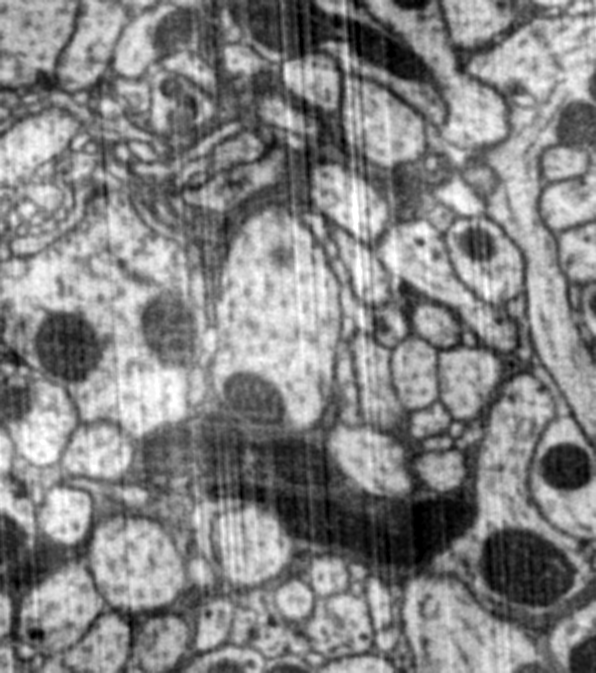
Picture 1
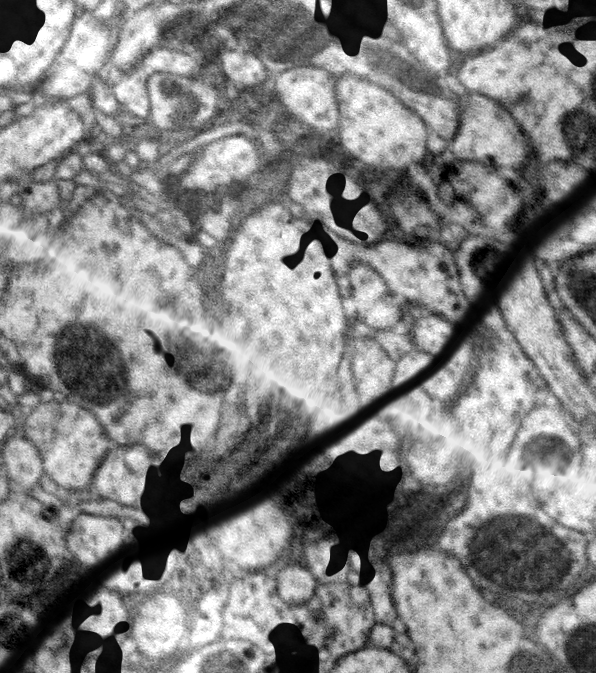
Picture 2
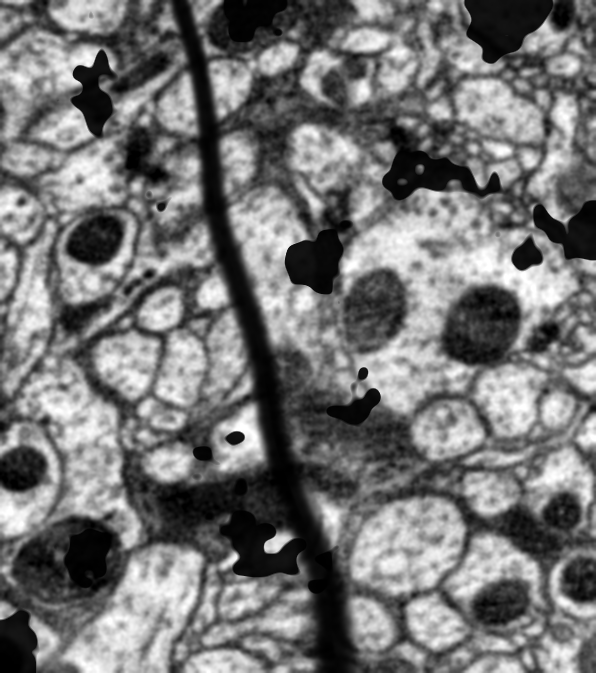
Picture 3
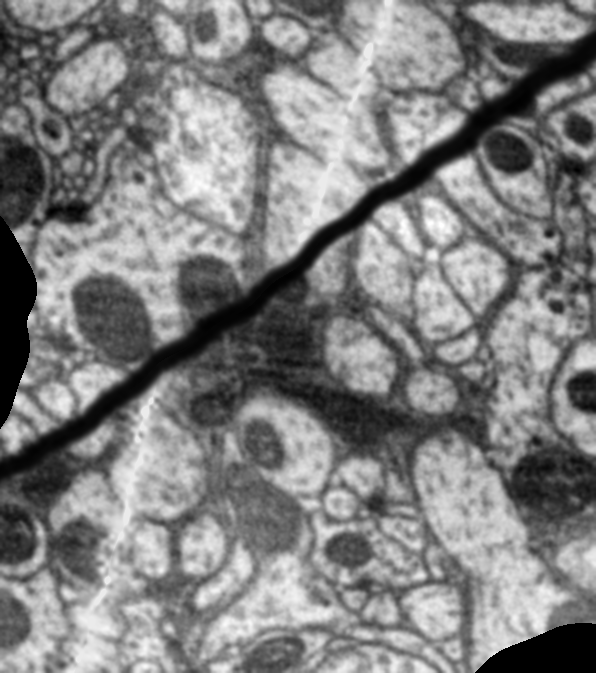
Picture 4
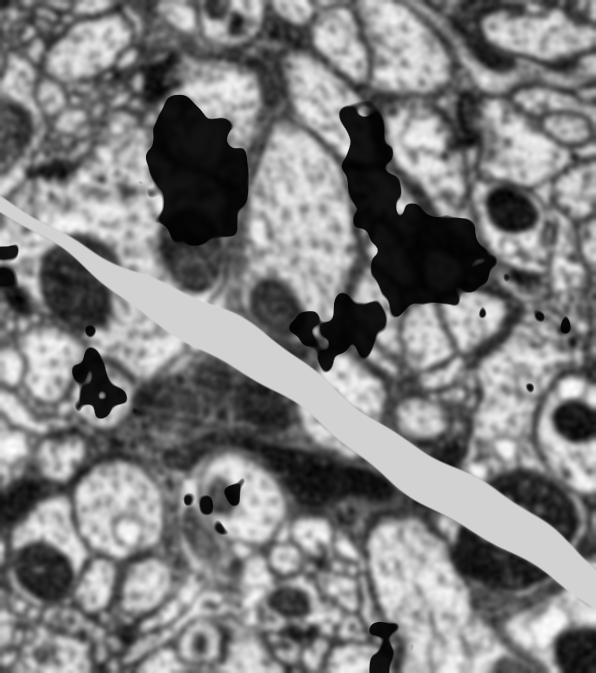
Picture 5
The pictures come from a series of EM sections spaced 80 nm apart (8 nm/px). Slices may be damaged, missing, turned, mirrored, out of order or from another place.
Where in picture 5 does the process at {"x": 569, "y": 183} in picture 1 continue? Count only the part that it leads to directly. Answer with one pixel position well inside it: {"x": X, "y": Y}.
{"x": 581, "y": 191}

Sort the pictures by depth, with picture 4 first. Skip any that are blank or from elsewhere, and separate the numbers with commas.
4, 5, 3, 2, 1

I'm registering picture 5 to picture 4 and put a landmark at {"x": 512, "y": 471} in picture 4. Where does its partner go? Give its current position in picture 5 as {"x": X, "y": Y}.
{"x": 461, "y": 538}

